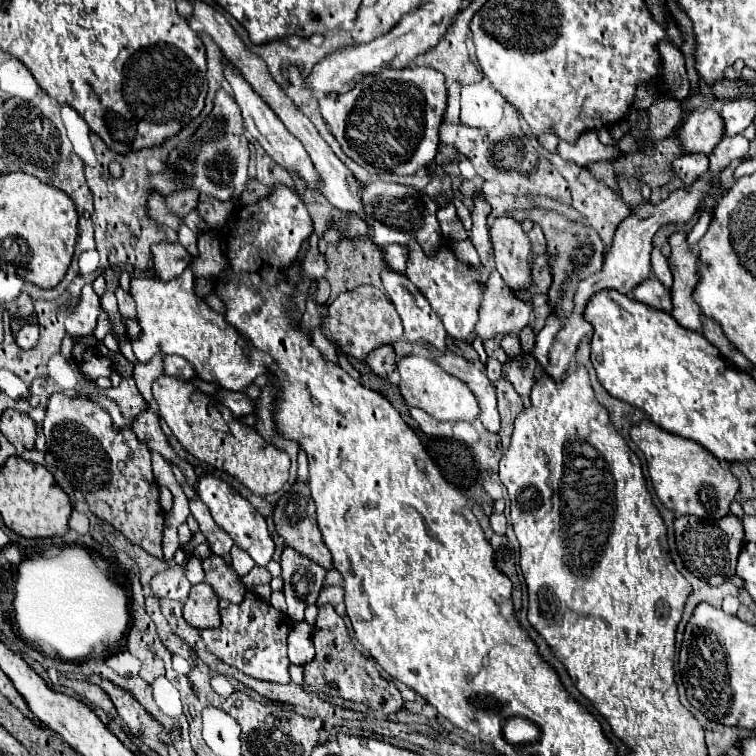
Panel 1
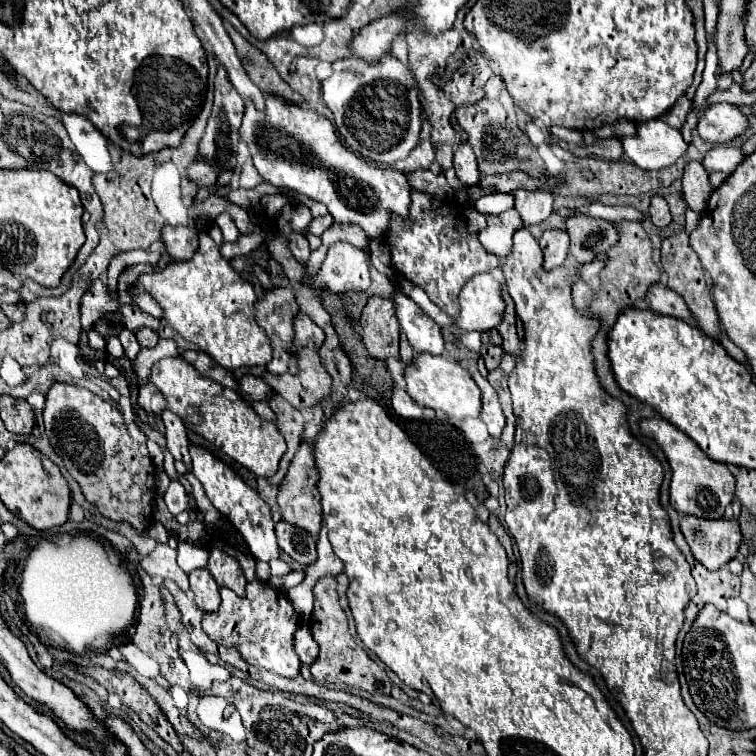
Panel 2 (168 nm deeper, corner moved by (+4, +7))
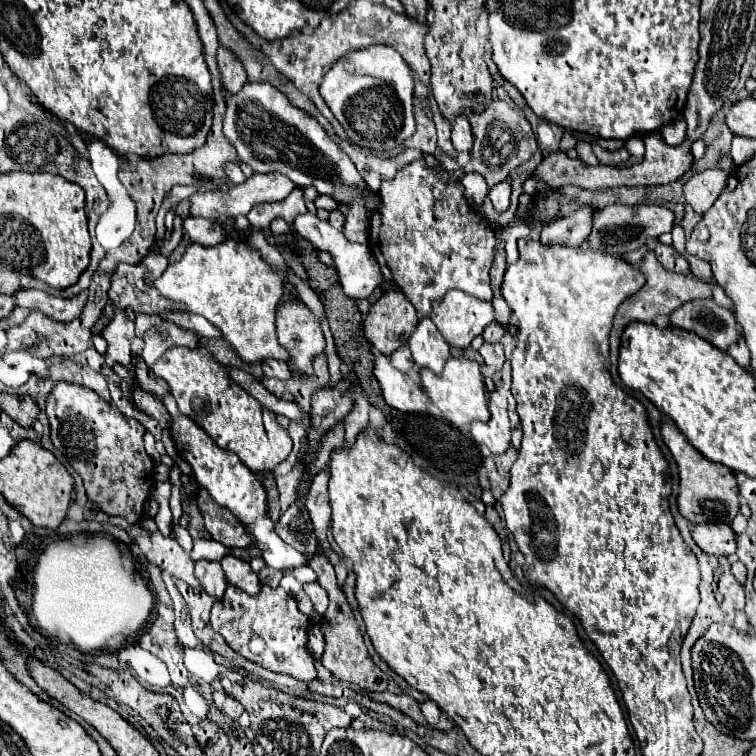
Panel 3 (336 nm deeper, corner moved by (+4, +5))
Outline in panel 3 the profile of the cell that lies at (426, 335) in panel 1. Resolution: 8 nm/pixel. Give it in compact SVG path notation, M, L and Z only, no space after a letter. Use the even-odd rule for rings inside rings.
M421 318L419 326L409 338L413 362L419 368L429 368L435 374L443 372L443 364L449 358L449 346L429 318Z

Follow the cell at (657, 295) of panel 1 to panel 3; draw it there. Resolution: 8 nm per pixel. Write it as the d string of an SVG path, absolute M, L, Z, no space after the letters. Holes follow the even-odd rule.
M693 300L685 302L675 314L671 314L671 326L681 330L693 330L697 336L707 338L719 350L729 350L731 344L739 342L737 322L731 310L719 308L713 300Z

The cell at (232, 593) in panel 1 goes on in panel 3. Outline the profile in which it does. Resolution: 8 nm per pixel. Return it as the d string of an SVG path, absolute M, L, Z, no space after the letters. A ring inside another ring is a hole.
M227 554L227 556L221 560L221 566L223 566L223 570L225 570L225 576L227 576L227 582L229 582L229 584L239 586L239 588L245 590L247 594L257 594L257 592L261 590L259 576L251 570L249 562Z

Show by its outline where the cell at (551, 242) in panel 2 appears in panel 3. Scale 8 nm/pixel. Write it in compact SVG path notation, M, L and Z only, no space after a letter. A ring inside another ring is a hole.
M583 206L583 208L575 210L573 214L543 226L541 242L543 244L559 242L559 244L567 244L567 246L581 246L583 242L587 242L587 238L591 234L593 214L595 214L593 206Z

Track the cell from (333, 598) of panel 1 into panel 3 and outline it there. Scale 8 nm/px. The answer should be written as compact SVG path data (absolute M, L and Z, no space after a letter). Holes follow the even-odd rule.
M349 572L349 576L347 576L347 582L343 584L343 592L345 592L349 604L353 608L357 608L357 600L355 600L355 574L353 572Z

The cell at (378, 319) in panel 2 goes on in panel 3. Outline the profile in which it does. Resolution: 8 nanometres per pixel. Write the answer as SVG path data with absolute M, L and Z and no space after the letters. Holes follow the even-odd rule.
M389 288L373 306L365 320L367 340L383 354L395 352L403 342L409 340L411 332L419 322L417 310L411 302L405 302L403 294Z

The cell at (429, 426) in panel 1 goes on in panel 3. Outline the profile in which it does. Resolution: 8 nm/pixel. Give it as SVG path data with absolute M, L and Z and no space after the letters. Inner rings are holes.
M375 352L373 374L379 380L385 402L399 412L423 412L427 404L427 394L423 388L411 380L401 370L393 368L389 356Z

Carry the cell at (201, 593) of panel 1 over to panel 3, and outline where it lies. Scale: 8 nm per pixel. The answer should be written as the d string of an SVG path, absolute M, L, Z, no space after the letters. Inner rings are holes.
M199 560L199 562L195 564L195 576L199 578L201 586L203 586L211 596L215 596L217 600L223 598L225 588L227 588L227 580L225 580L223 568L221 568L219 562Z

